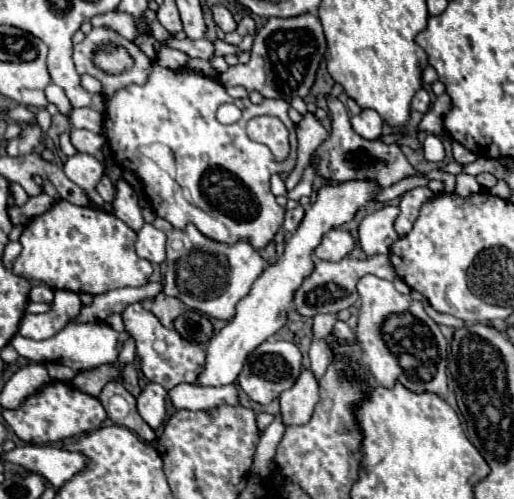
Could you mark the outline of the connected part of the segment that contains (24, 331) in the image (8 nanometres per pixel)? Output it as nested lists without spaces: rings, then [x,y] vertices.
[[[57,290],[51,310],[45,314],[25,314],[21,320],[19,334],[33,340],[47,340],[67,324],[71,324],[81,310],[81,300],[69,290]]]

